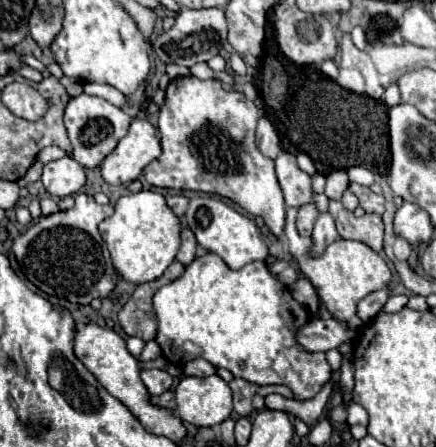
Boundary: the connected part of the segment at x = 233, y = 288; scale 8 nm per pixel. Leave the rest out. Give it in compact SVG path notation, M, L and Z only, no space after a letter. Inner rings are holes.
M209 252L201 258L195 258L177 280L159 288L153 296L153 308L159 318L159 330L155 340L161 346L161 352L167 362L185 364L193 358L205 358L215 368L225 368L235 378L243 378L257 386L283 384L293 392L295 400L313 398L331 378L331 366L325 360L325 352L309 352L297 342L297 330L309 322L307 310L267 270L265 262L251 262L241 270L231 270L217 254ZM277 354L285 354L285 358L291 362L291 368L285 378L281 378L271 368Z

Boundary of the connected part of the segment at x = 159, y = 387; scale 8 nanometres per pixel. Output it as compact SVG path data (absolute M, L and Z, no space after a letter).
M141 370L141 380L147 386L151 396L161 396L163 392L171 390L173 386L173 376L165 370Z

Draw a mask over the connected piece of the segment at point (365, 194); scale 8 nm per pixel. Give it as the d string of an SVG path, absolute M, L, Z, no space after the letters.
M351 184L351 190L359 198L359 204L365 212L377 212L377 214L385 212L385 198L383 196L377 196L367 186L359 186L359 184Z

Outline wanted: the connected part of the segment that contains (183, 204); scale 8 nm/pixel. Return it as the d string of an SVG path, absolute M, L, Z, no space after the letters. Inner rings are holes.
M175 194L175 196L167 196L167 204L169 204L169 208L181 218L183 214L185 214L185 210L187 210L187 204L189 204L189 198L187 196L183 196L183 194Z

